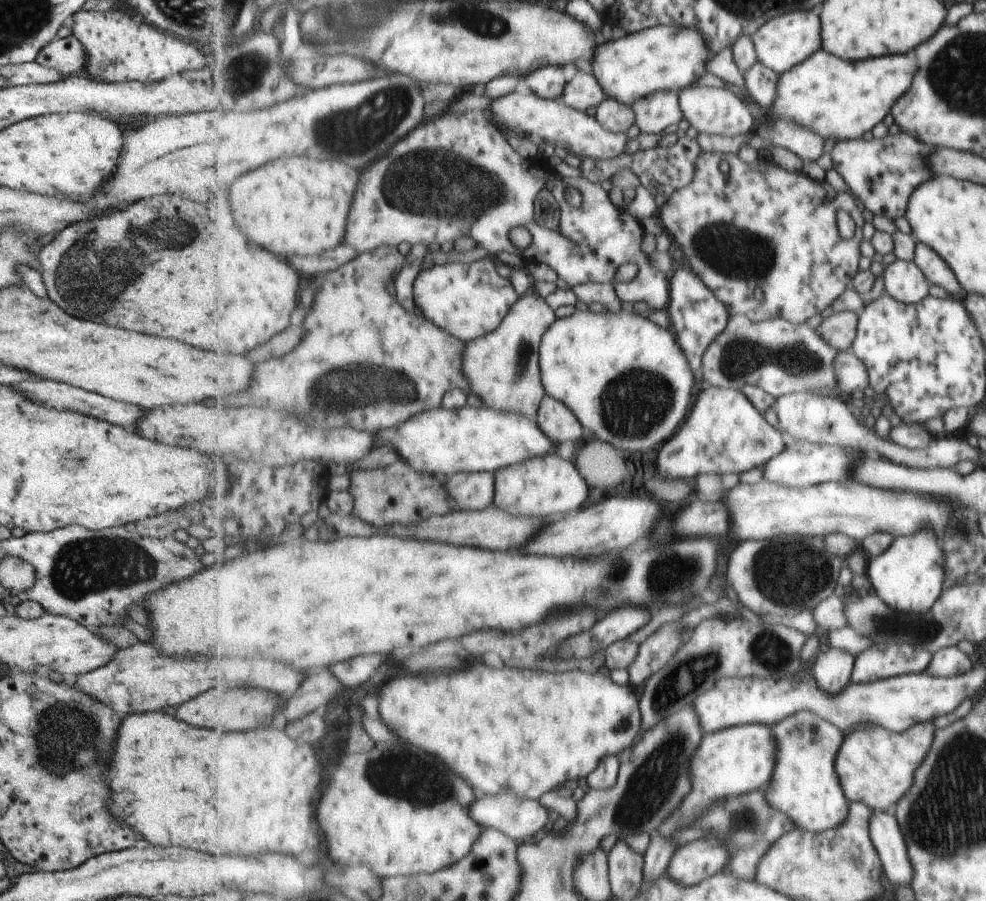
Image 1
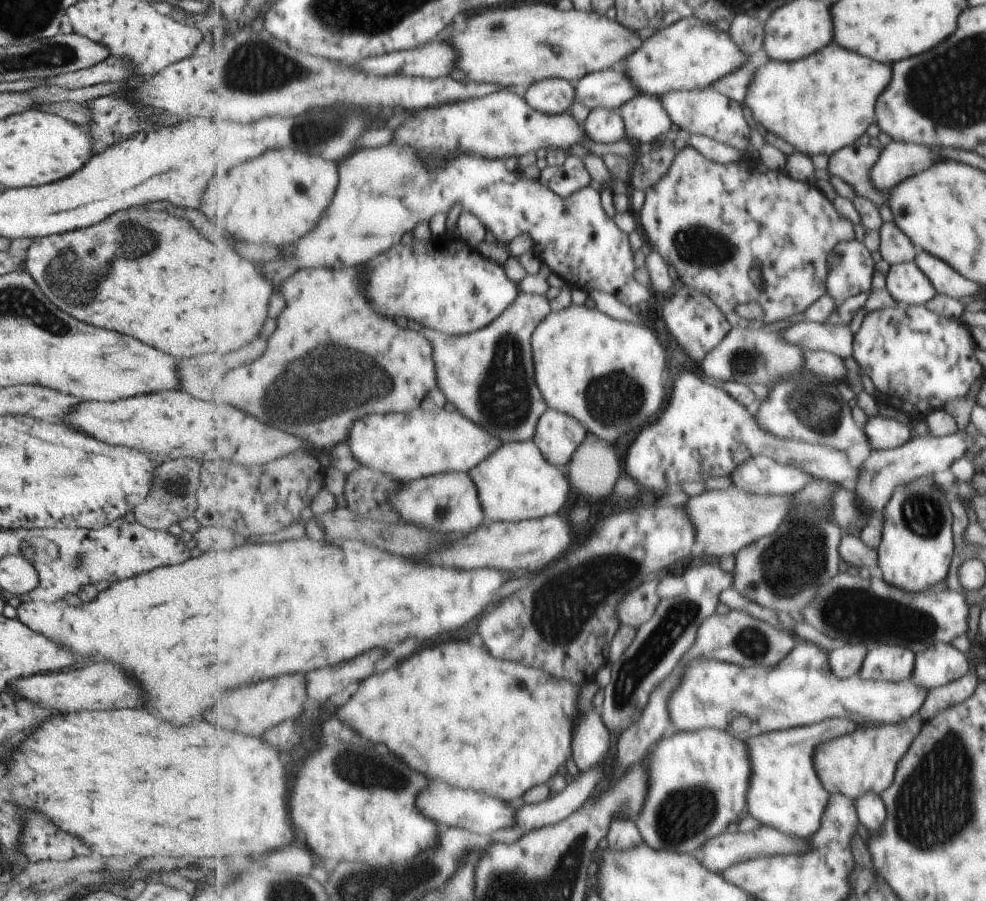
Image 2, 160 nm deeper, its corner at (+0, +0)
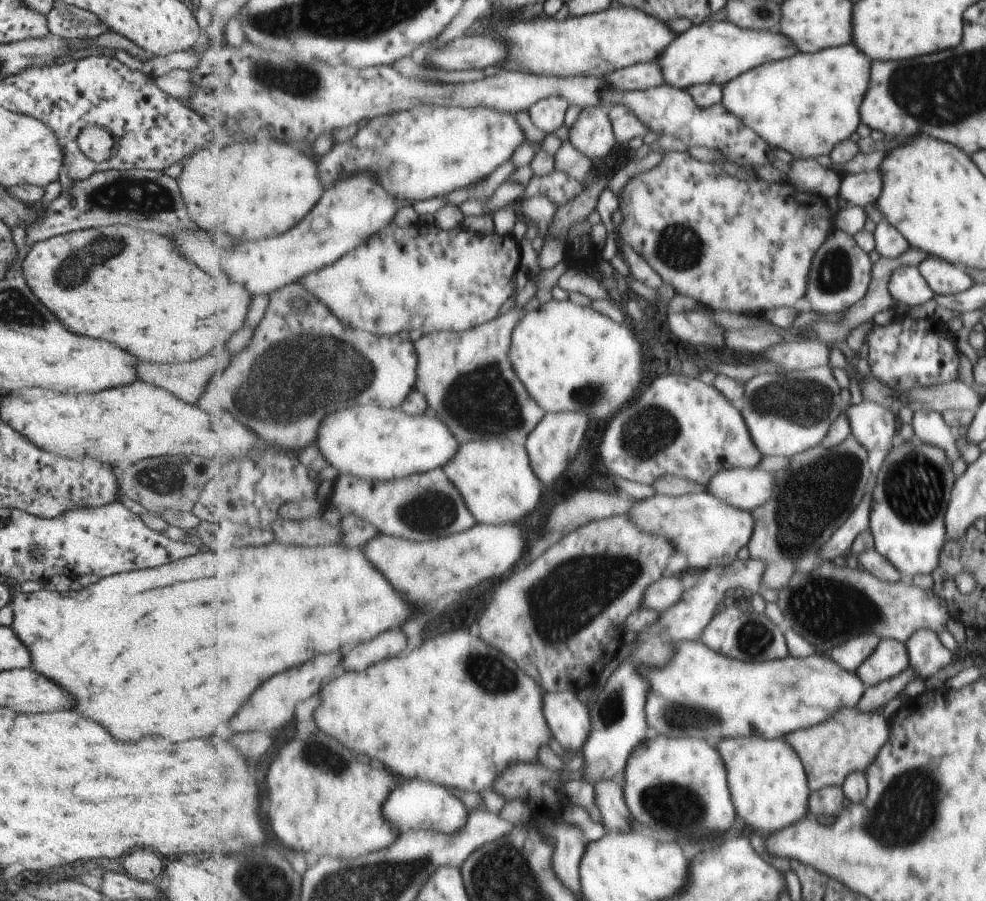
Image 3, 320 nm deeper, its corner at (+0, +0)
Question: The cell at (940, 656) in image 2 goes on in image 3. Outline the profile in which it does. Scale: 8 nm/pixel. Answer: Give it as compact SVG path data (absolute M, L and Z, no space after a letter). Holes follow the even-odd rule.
M920 629L906 639L909 665L914 671L914 678L907 684L905 695L916 697L924 691L926 679L945 667L951 661L951 654L941 645L935 631Z

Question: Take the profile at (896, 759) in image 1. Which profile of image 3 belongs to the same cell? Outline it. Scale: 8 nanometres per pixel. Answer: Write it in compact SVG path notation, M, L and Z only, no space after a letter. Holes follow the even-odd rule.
M847 707L840 709L838 713L833 714L826 722L811 726L807 729L796 730L788 733L784 740L790 743L790 746L798 753L801 758L801 764L808 774L808 788L811 791L819 791L827 786L843 785L846 777L852 771L865 771L877 759L879 748L888 740L889 728L888 721L880 714L880 711L874 713L863 713L857 707Z

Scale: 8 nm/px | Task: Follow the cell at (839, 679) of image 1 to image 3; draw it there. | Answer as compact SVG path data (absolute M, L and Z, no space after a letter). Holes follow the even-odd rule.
M863 634L838 648L834 648L830 656L844 670L856 673L863 662L872 657L879 642L880 638L877 634Z

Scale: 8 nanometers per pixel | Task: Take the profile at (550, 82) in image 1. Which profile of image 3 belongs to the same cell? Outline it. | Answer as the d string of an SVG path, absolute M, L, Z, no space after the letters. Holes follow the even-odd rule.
M550 96L534 104L529 110L529 115L534 125L543 132L554 133L555 130L563 128L569 105L563 97Z

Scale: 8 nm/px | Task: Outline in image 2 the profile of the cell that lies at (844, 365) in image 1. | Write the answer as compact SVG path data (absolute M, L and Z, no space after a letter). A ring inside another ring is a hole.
M826 350L805 351L806 368L811 375L828 384L842 382L847 374L847 366L840 356Z

